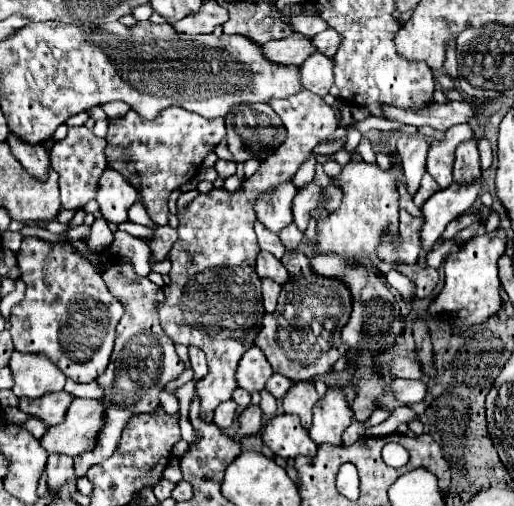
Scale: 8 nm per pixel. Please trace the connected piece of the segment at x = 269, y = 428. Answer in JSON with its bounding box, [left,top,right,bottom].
[262,414,316,458]

